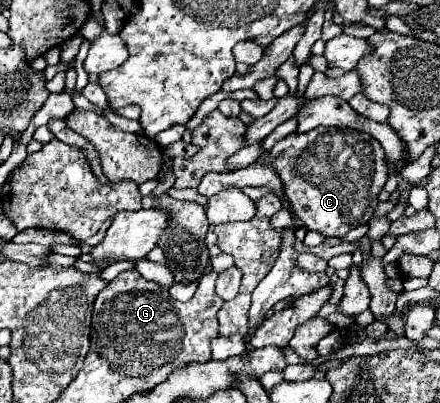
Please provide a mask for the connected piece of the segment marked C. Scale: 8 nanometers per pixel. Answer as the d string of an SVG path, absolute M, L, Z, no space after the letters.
M317 127L301 135L291 133L269 151L269 163L283 181L283 191L291 203L293 213L309 231L319 231L327 237L345 237L351 229L367 225L379 203L377 195L387 181L387 159L381 145L371 139L371 135L353 129Z

